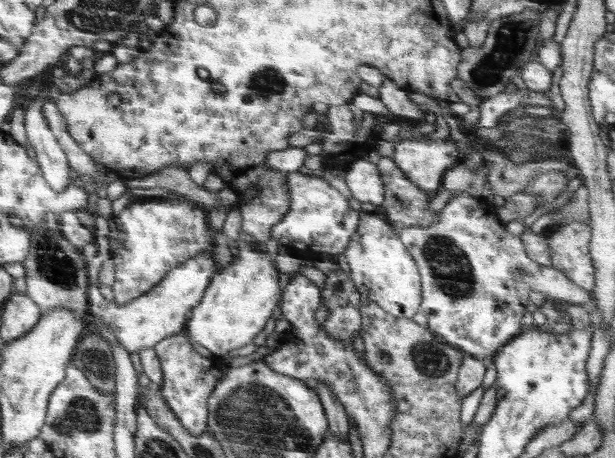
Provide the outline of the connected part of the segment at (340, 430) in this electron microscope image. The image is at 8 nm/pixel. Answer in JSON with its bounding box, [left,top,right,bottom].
[312,380,350,440]

